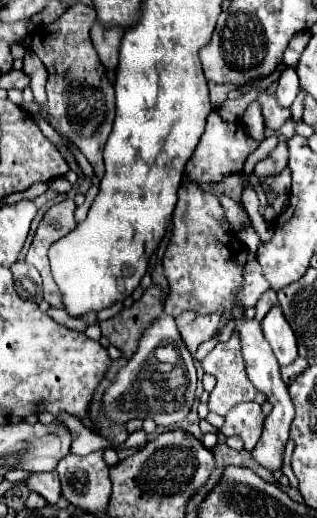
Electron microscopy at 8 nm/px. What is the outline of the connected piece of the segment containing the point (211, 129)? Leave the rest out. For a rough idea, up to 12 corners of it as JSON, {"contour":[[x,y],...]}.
{"contour":[[209,114],[185,174],[219,182],[257,148],[245,128]]}

